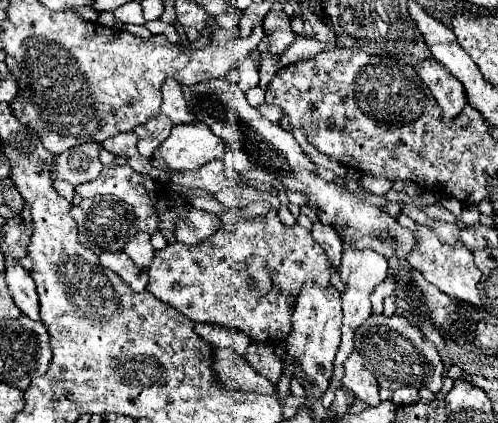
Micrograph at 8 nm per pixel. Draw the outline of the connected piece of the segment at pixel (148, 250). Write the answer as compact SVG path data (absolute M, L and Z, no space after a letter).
M138 232L126 246L124 252L132 258L132 262L140 268L148 268L154 258L154 248L150 242L150 236L146 232Z

